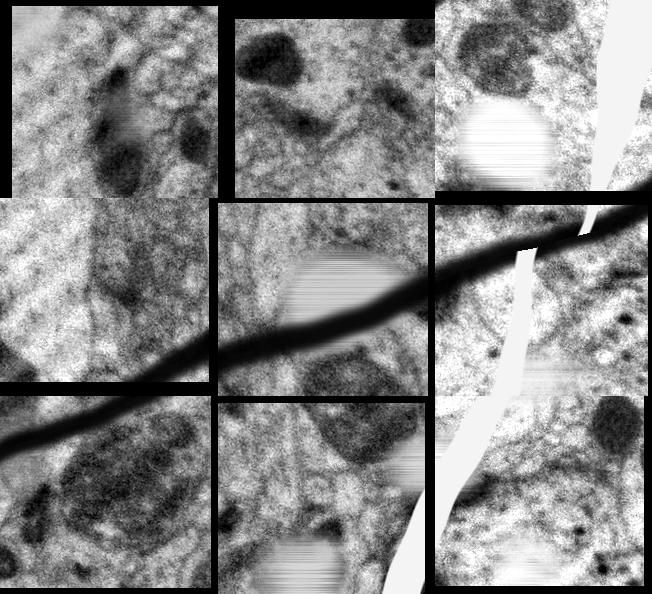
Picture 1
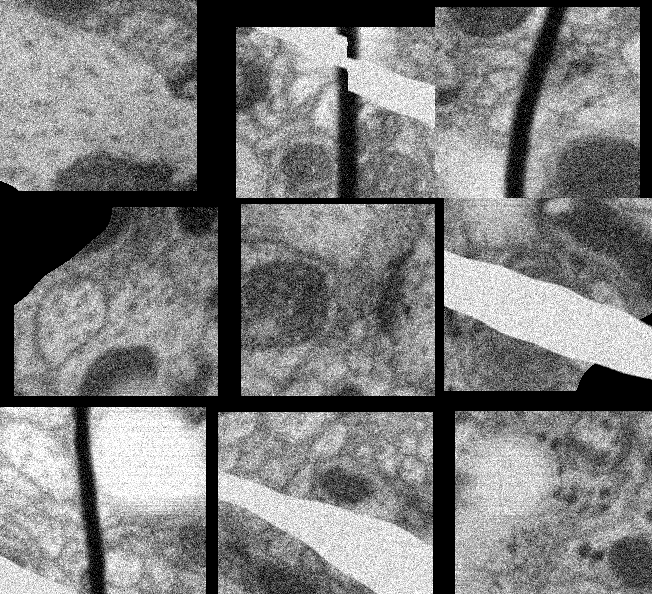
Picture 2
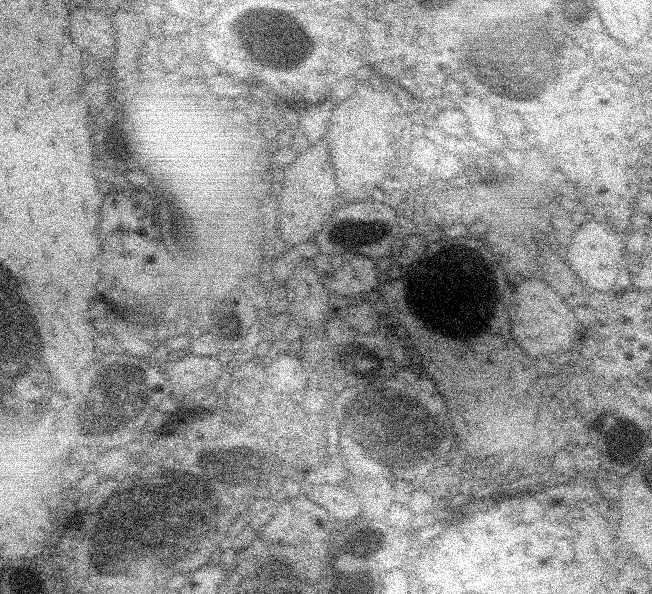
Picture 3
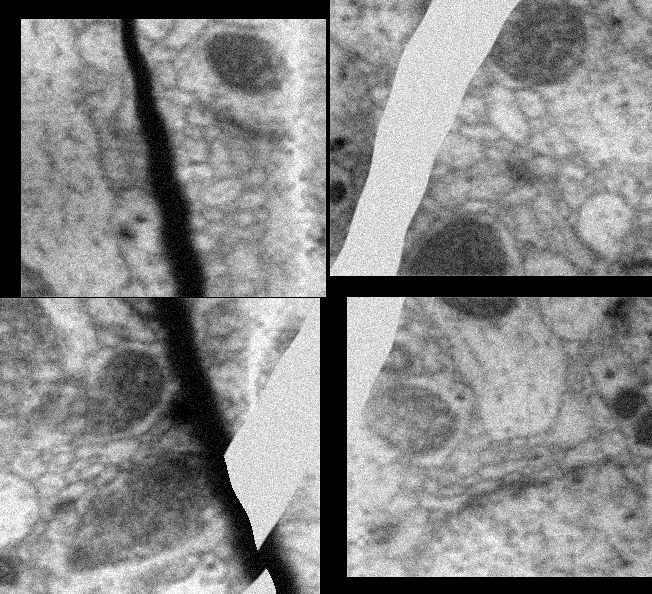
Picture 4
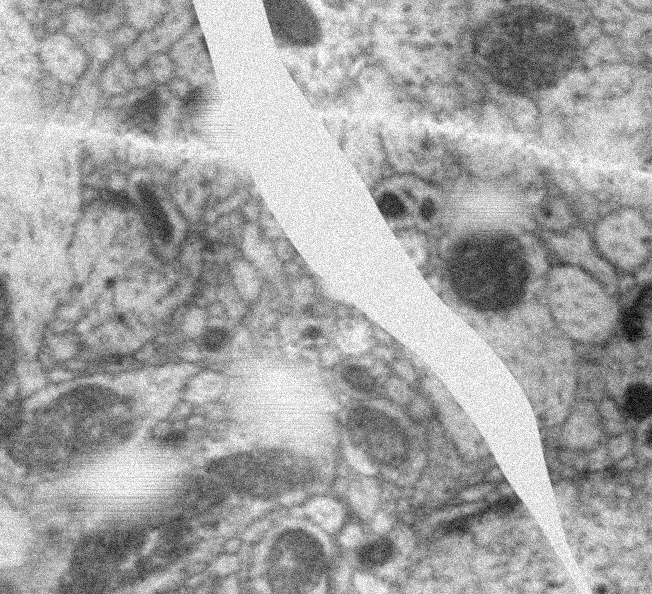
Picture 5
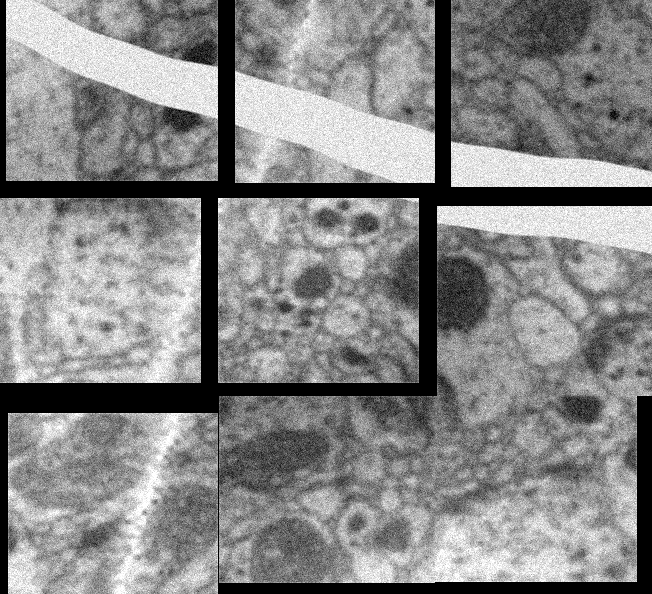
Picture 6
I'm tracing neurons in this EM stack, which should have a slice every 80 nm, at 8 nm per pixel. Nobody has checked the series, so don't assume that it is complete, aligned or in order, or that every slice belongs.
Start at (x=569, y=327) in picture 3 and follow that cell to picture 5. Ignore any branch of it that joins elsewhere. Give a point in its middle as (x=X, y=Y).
(x=583, y=310)

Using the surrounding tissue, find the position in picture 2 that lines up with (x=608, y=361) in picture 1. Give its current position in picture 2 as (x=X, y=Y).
(x=570, y=523)

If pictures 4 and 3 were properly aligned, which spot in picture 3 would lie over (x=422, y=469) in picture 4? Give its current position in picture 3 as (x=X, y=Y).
(x=407, y=477)

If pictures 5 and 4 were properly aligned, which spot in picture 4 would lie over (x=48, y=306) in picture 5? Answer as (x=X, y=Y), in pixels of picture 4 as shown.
(x=97, y=290)

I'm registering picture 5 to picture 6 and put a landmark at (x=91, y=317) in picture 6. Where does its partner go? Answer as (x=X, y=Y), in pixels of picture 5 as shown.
(x=98, y=324)

